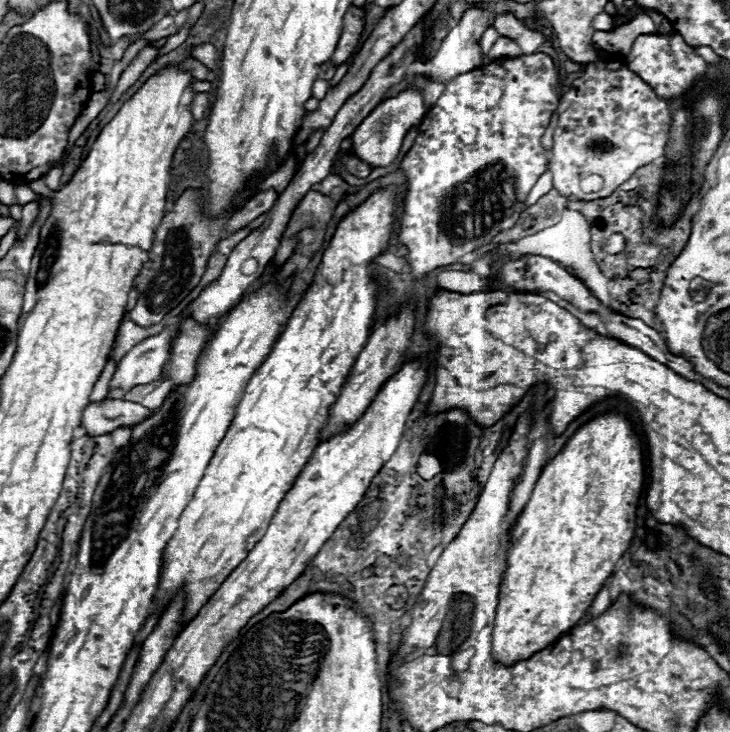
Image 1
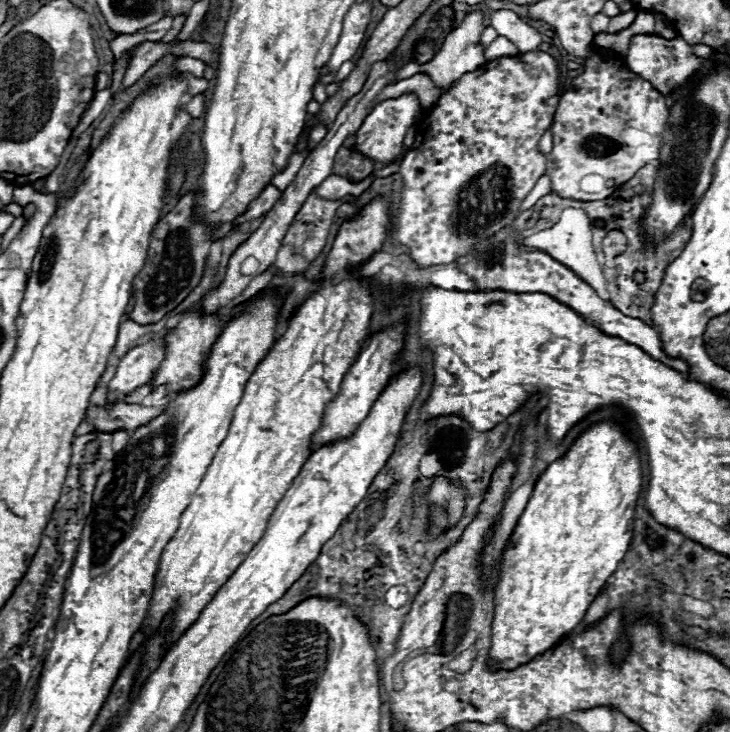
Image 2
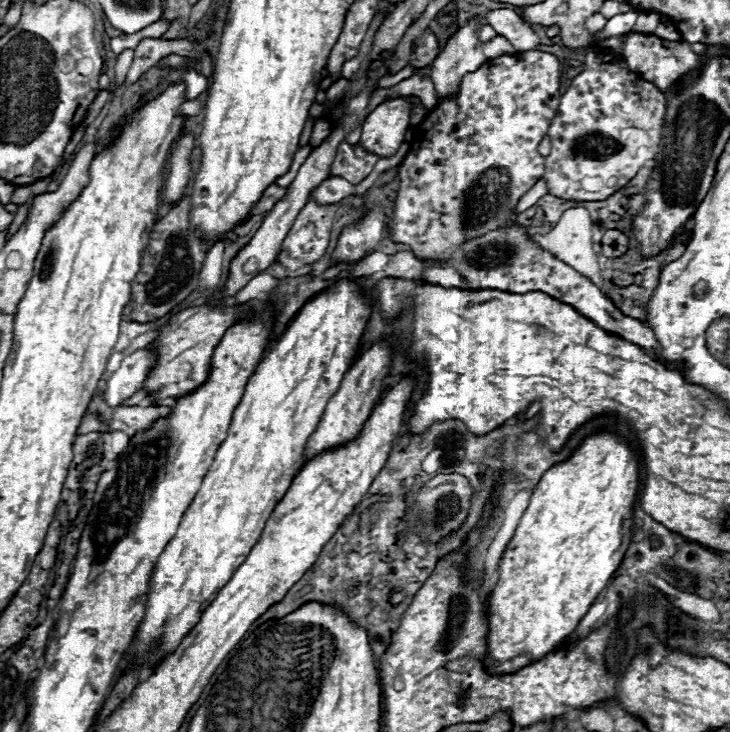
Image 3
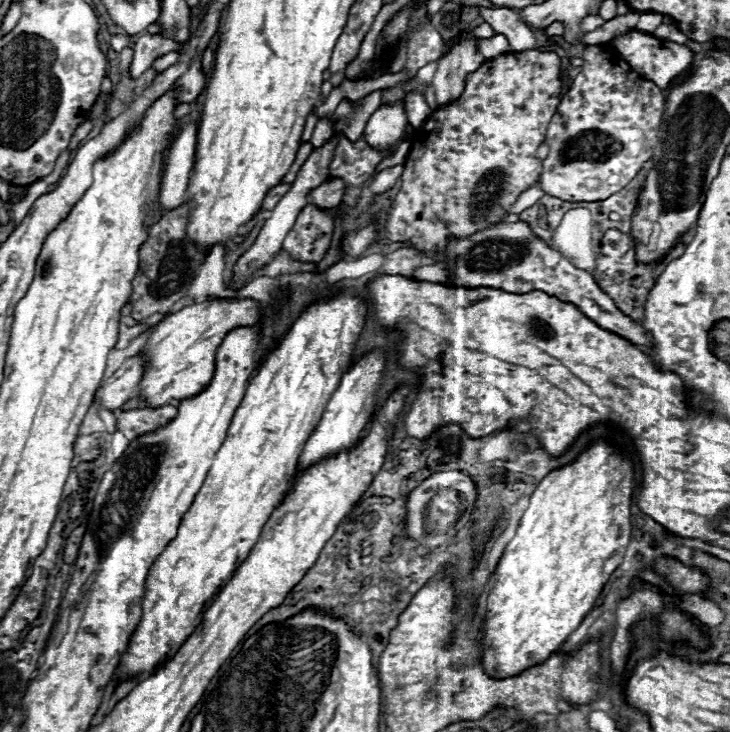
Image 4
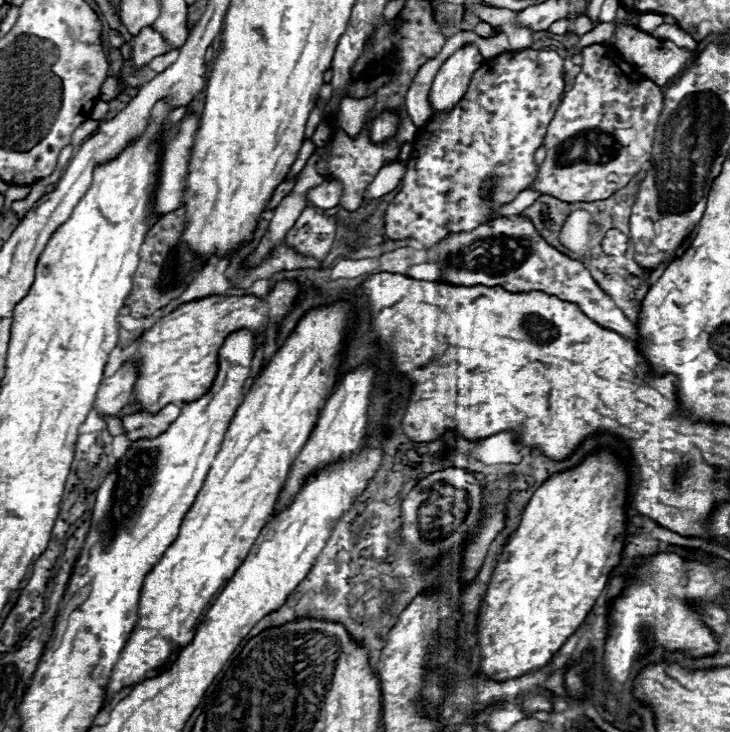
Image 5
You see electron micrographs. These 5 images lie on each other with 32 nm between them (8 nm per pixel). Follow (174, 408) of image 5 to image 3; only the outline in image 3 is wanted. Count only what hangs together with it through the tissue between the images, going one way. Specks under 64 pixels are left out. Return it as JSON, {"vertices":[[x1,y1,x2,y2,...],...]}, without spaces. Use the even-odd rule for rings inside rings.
{"vertices":[[118,406,114,410,112,430,122,430,128,438,132,438,136,432,150,428,158,418,166,418,172,412,168,406]]}

